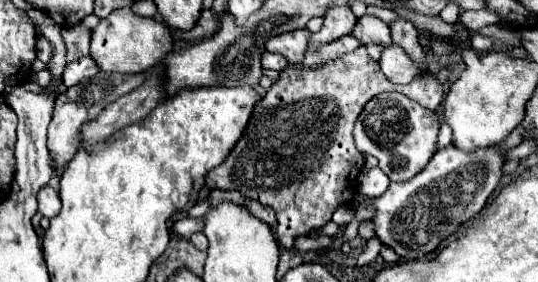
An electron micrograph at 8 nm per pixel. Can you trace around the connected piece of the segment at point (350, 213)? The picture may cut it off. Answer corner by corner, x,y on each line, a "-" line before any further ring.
341,205
332,215
332,220
339,226
347,225
355,216
355,210
352,206

